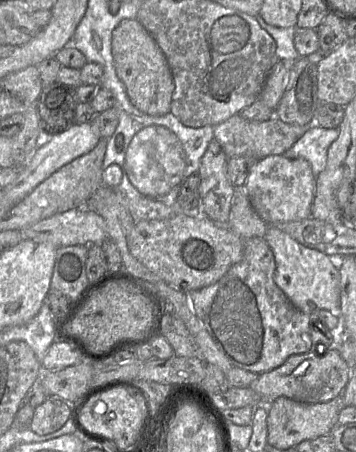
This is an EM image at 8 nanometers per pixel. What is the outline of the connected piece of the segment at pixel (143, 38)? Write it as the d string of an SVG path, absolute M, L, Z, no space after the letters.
M137 18L123 19L112 33L112 56L118 78L125 86L132 105L140 112L149 116L163 116L170 113L174 83L166 57L152 35L144 28Z

